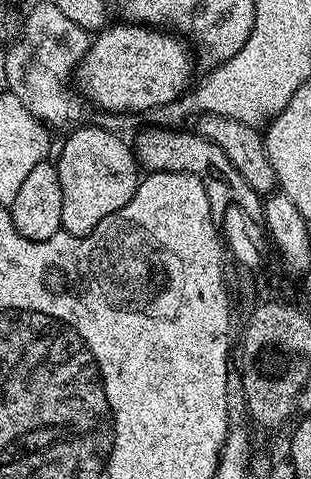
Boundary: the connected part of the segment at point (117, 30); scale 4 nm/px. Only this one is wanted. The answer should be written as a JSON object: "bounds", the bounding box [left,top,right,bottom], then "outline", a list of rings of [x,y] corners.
{"bounds":[76,23,193,112],"outline":[[[113,23],[95,33],[94,39],[88,45],[88,53],[77,68],[76,82],[87,103],[97,104],[104,112],[148,112],[151,108],[162,107],[163,104],[175,105],[193,83],[193,53],[189,45],[171,30],[161,30],[146,24],[119,23]]]}

